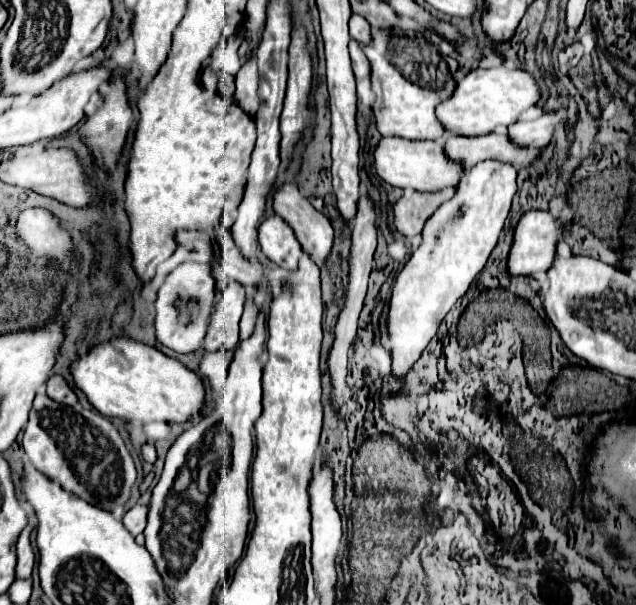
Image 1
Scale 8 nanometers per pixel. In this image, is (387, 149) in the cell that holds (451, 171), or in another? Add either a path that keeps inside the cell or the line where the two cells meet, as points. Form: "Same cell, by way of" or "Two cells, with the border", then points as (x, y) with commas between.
Same cell, by way of (419, 161)

